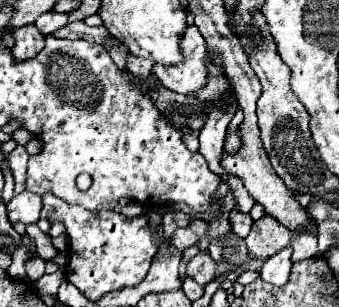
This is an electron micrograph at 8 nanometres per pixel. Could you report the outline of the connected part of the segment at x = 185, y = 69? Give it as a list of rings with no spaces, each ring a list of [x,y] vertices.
[[[195,24],[187,28],[181,40],[181,48],[185,52],[185,62],[169,68],[155,64],[153,72],[169,90],[175,90],[179,94],[193,94],[205,88],[205,84],[209,82],[209,52],[205,38]]]

